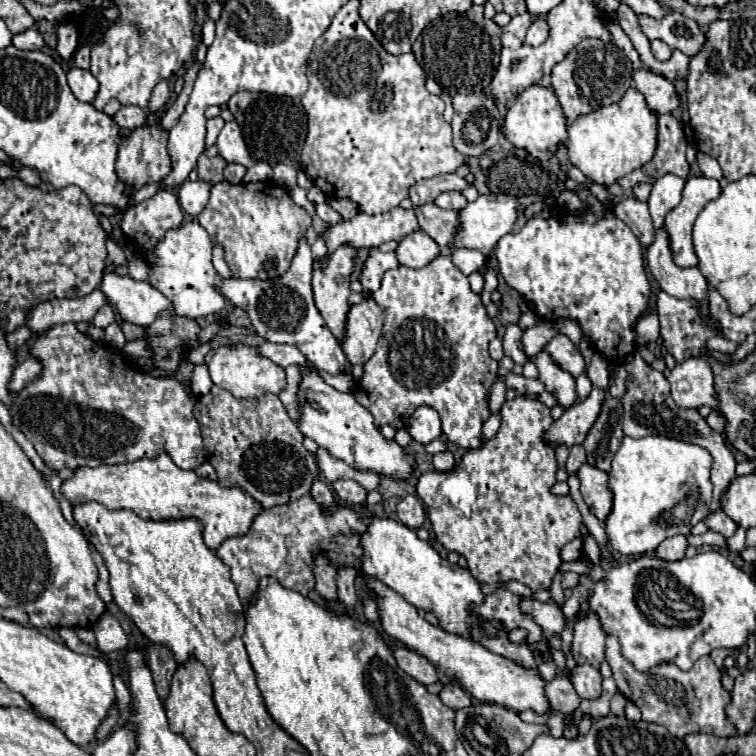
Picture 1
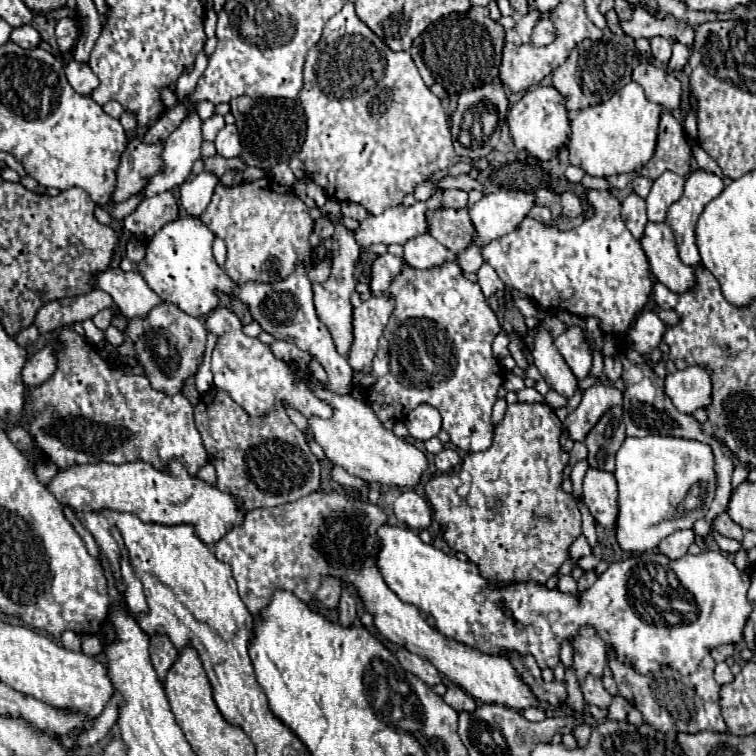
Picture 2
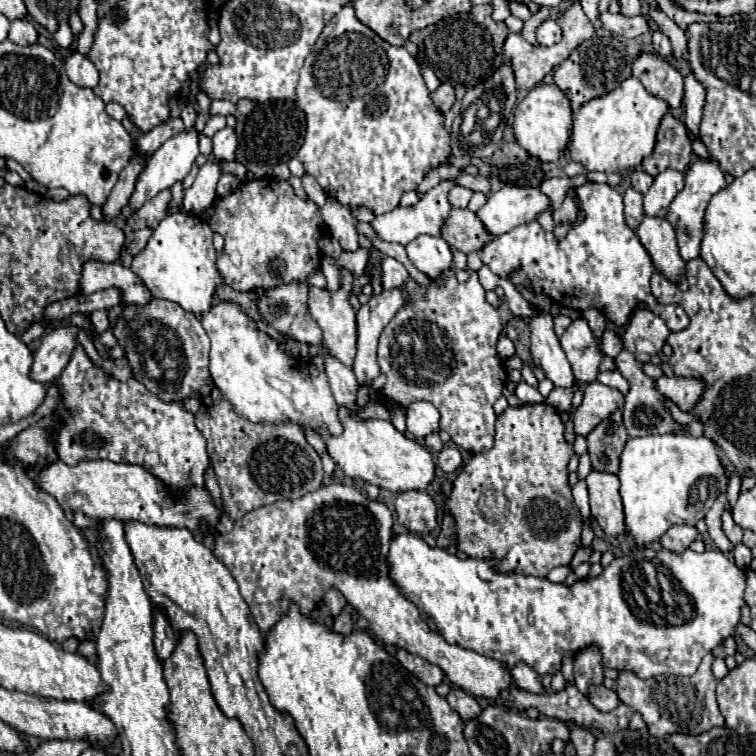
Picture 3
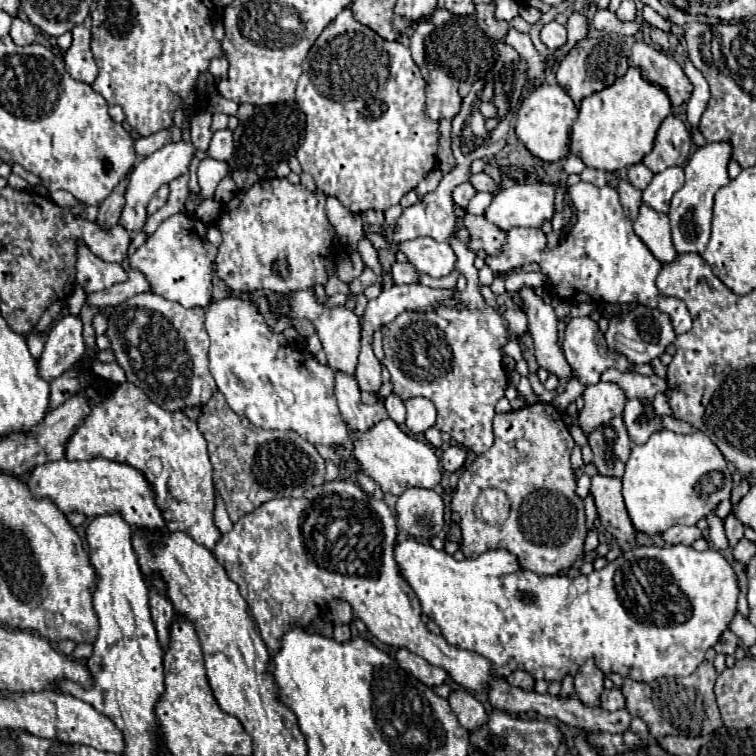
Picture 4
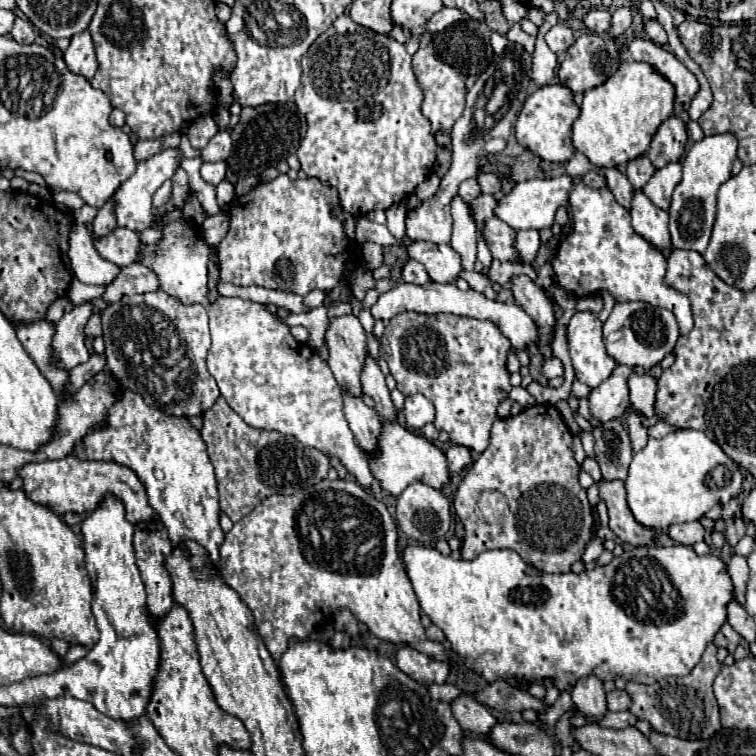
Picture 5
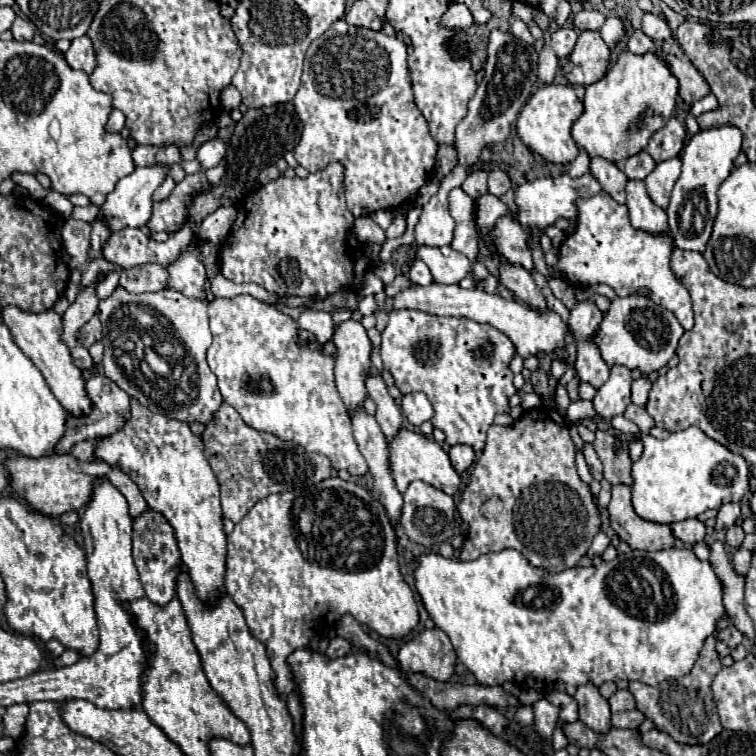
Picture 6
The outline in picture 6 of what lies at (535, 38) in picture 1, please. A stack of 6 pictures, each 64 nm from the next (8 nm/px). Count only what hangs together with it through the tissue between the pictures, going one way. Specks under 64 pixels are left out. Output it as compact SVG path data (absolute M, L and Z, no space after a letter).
M558 28L552 32L552 38L550 38L550 44L552 44L552 50L556 52L558 58L566 58L574 44L576 44L576 38L578 34L572 30L572 28Z

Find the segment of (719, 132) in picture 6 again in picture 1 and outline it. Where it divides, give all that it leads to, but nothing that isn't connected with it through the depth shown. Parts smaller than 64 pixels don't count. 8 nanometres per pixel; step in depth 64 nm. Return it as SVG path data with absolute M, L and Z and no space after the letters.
M690 176L682 192L682 202L666 216L664 228L670 236L670 252L674 256L674 264L678 264L680 268L690 268L698 264L698 258L692 248L692 226L702 208L718 196L718 180L706 176Z

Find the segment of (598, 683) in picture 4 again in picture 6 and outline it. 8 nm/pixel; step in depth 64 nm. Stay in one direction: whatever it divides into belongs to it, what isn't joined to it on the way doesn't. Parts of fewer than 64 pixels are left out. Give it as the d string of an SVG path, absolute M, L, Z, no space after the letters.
M584 684L574 694L574 700L578 702L580 722L598 732L606 732L610 728L610 706L608 700L598 692L598 686Z

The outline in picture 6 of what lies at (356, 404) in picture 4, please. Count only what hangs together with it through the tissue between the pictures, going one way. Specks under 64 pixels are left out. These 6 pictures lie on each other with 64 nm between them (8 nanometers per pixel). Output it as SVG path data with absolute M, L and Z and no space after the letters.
M364 406L350 410L354 440L368 462L370 474L374 476L374 488L380 492L380 502L384 504L390 522L398 522L400 508L402 508L402 494L394 488L390 466L388 466L388 448L386 436L378 428L374 416L370 416Z

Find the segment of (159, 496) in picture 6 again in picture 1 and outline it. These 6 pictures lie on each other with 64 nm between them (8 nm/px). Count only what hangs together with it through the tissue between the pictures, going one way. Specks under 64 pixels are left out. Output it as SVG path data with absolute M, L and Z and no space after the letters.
M60 324L36 336L30 346L30 356L42 360L42 376L22 388L10 404L12 424L32 442L44 464L54 470L60 468L82 468L102 464L126 464L140 458L154 458L160 452L168 454L176 466L194 470L204 462L204 448L200 438L200 424L194 418L194 398L190 386L172 378L156 378L142 374L128 366L124 356L110 350L102 342L94 342L88 334L82 334L76 324Z

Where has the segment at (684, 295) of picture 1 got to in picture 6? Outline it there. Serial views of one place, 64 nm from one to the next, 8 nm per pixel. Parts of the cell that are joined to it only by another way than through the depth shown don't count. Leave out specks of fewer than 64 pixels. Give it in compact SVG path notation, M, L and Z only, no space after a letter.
M628 180L626 186L626 206L630 210L630 222L636 230L650 232L654 236L664 234L666 228L666 212L658 208L646 194L644 182Z

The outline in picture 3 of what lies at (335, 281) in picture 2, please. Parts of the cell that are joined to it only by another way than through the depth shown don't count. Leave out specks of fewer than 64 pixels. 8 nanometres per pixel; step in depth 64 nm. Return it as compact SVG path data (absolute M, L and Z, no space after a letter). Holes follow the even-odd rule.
M328 198L322 206L322 220L326 222L330 234L340 242L344 252L356 252L358 246L358 232L356 232L356 218L350 214L346 206L342 206L338 200ZM340 266L340 290L332 292L328 288L312 288L310 296L308 296L310 314L324 332L322 334L324 346L346 366L352 366L352 360L356 354L356 312L350 306L352 286L354 286L354 274L348 268Z

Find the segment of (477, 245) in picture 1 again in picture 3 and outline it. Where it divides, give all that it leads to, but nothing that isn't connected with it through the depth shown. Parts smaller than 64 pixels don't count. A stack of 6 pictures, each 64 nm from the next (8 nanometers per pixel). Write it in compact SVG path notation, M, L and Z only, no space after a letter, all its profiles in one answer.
M504 186L498 192L488 194L486 204L476 212L486 232L500 236L516 228L518 224L534 220L540 212L548 210L550 202L538 188Z

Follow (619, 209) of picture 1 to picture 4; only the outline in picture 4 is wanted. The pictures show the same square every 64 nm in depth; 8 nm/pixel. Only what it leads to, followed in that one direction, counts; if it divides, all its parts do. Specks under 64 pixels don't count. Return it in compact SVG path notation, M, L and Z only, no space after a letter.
M620 180L618 194L620 194L620 202L622 202L622 208L624 208L626 216L634 222L636 216L638 216L638 208L642 204L642 192L638 188L634 188L630 182Z

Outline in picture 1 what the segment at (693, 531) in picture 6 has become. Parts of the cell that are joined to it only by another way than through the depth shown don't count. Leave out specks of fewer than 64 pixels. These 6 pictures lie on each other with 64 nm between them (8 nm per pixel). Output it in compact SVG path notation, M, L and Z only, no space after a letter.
M672 536L670 540L664 540L658 548L656 548L656 556L660 560L682 560L684 558L684 550L686 550L686 536Z

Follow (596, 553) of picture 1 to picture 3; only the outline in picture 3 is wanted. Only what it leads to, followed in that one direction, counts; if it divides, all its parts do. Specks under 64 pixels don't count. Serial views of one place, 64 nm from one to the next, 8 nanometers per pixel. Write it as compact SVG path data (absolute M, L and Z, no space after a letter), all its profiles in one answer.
M578 480L578 484L572 488L572 496L574 496L574 502L576 502L578 508L580 508L580 514L582 514L584 522L590 524L590 522L592 522L592 516L590 516L588 492L586 492L586 484L584 484L584 480Z

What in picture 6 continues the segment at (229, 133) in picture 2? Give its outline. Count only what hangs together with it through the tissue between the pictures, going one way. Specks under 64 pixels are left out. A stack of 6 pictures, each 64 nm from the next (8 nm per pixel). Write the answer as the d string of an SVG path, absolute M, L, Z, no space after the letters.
M216 136L216 138L208 140L206 144L202 144L202 146L198 148L198 160L200 160L200 164L202 164L202 172L204 172L206 168L216 166L220 160L224 160L226 152L228 152L228 140L224 140L224 138L220 138L220 136Z

